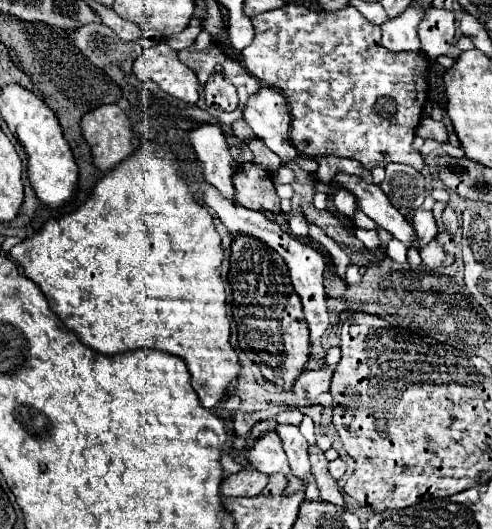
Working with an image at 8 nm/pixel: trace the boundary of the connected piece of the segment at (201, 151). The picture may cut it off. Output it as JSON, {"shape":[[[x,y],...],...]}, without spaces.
{"shape":[[[202,124],[190,134],[192,148],[202,164],[204,180],[214,186],[224,198],[236,200],[236,190],[232,182],[232,174],[236,172],[236,162],[232,160],[228,152],[228,142],[226,136],[222,134],[220,126],[216,124]]]}

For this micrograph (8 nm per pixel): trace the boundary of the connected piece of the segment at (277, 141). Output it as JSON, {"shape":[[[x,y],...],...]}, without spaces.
{"shape":[[[260,88],[258,98],[250,98],[250,106],[244,110],[244,120],[252,128],[254,136],[260,138],[282,162],[292,162],[298,158],[298,152],[290,144],[290,112],[286,100],[278,90]]]}

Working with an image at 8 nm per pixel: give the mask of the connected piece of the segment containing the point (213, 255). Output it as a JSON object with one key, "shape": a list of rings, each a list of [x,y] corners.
{"shape":[[[142,139],[140,148],[134,151],[132,156],[128,156],[126,160],[122,160],[116,168],[112,168],[106,176],[102,176],[94,190],[92,196],[73,212],[50,218],[40,232],[36,232],[32,238],[22,240],[18,246],[14,246],[10,250],[10,256],[20,262],[20,266],[24,268],[24,274],[36,282],[36,286],[42,290],[42,294],[48,298],[50,302],[50,310],[54,310],[54,314],[58,314],[58,318],[64,322],[66,328],[70,328],[72,332],[76,332],[76,336],[90,346],[96,352],[102,352],[106,356],[112,356],[116,352],[122,350],[136,350],[136,348],[158,348],[176,356],[182,356],[184,362],[188,364],[188,370],[192,374],[192,388],[196,390],[200,404],[204,408],[214,408],[226,394],[226,384],[230,380],[236,380],[236,376],[240,374],[240,364],[238,364],[238,354],[236,350],[230,346],[230,322],[228,322],[228,306],[226,302],[226,290],[220,278],[220,264],[224,258],[224,250],[222,250],[222,238],[216,232],[214,226],[214,218],[210,216],[210,212],[206,208],[202,208],[196,200],[194,200],[194,192],[190,190],[190,186],[186,184],[178,158],[174,154],[174,150],[170,146],[158,144],[157,139]]]}

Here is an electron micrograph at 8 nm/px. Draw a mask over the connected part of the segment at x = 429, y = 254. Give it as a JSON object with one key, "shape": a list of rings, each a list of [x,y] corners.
{"shape":[[[438,232],[436,238],[420,250],[420,258],[428,268],[440,268],[440,266],[454,264],[454,260],[456,260],[454,234]]]}

